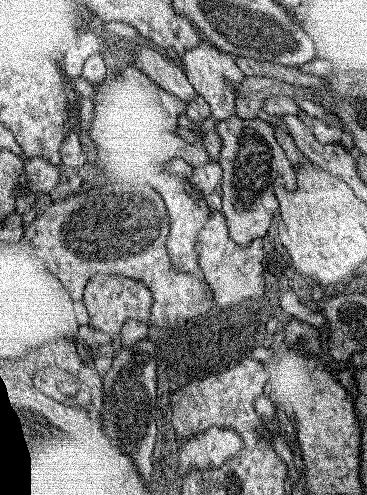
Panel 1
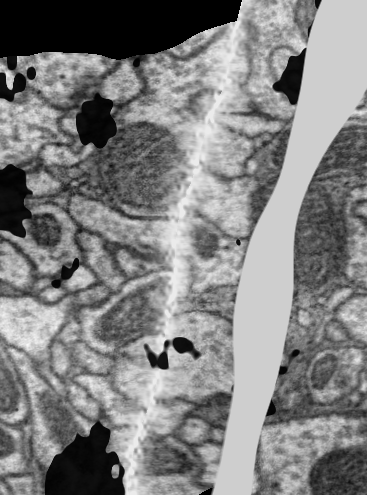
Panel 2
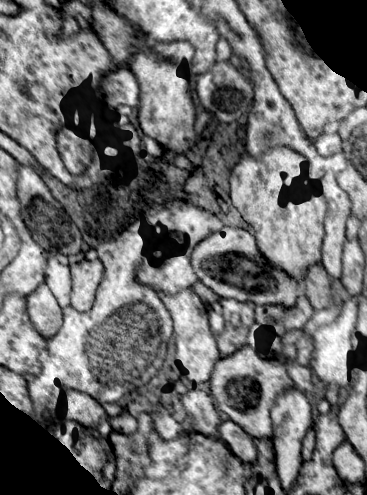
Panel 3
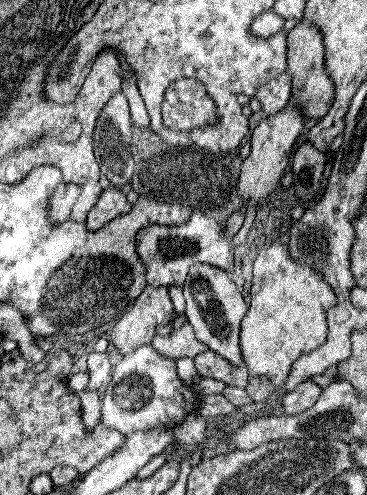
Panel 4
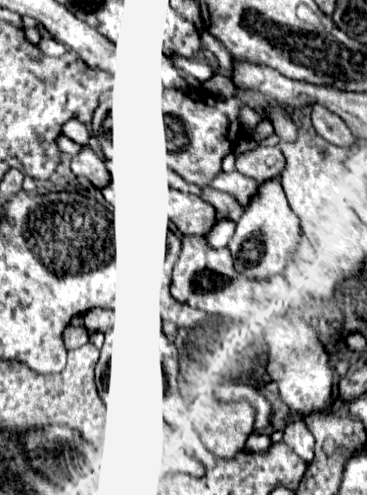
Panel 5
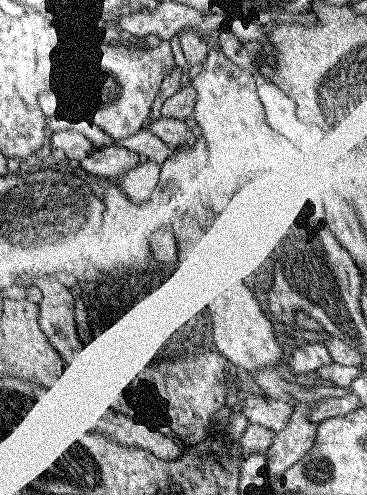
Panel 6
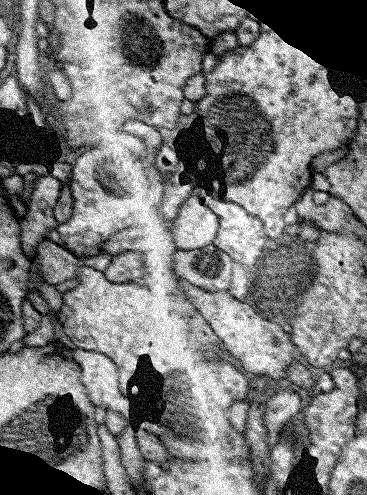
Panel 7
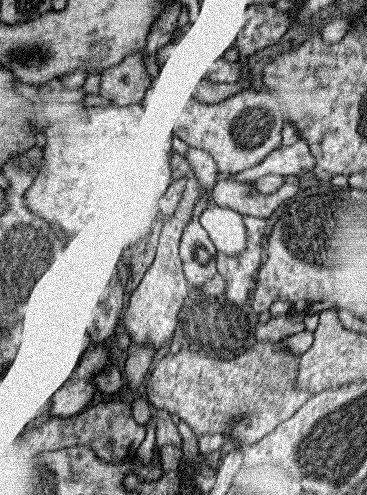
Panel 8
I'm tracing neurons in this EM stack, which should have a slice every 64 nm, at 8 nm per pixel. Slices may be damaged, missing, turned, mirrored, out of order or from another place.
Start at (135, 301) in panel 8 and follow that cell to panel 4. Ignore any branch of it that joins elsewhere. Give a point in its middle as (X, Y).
(270, 149)

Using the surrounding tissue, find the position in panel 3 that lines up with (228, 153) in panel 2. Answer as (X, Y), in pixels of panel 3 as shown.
(88, 279)

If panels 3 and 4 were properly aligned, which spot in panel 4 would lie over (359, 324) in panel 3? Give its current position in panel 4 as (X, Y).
(273, 428)

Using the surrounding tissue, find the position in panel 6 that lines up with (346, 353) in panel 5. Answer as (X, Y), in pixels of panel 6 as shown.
(292, 323)

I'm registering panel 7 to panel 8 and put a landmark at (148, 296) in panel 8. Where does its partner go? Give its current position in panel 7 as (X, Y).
(239, 335)

